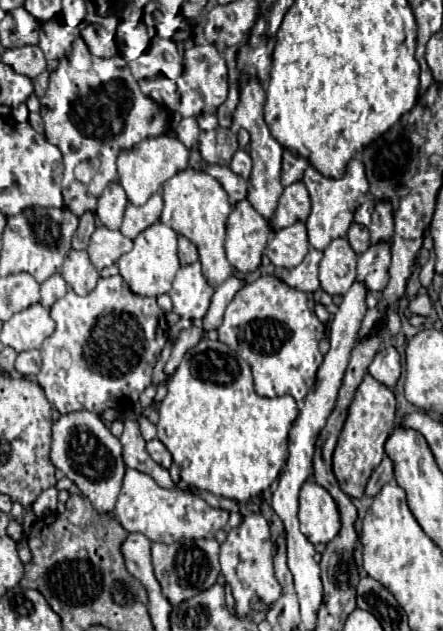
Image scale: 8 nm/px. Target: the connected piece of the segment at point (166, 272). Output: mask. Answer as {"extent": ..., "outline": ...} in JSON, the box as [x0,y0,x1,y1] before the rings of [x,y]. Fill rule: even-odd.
{"extent":[117,222,179,296],"outline":[[[155,222],[149,228],[145,228],[137,238],[131,252],[123,254],[117,262],[119,274],[125,278],[129,288],[139,296],[159,296],[169,292],[175,274],[179,270],[179,258],[177,258],[177,232],[169,228],[163,222]]]}

